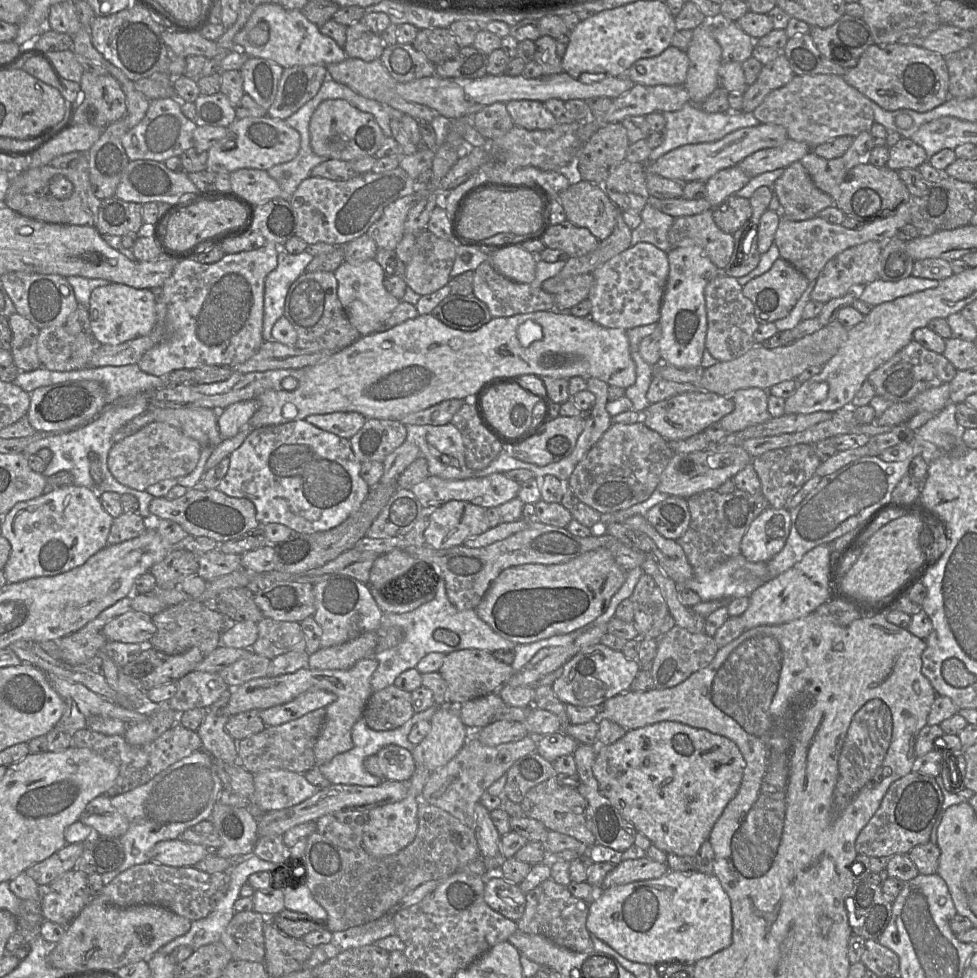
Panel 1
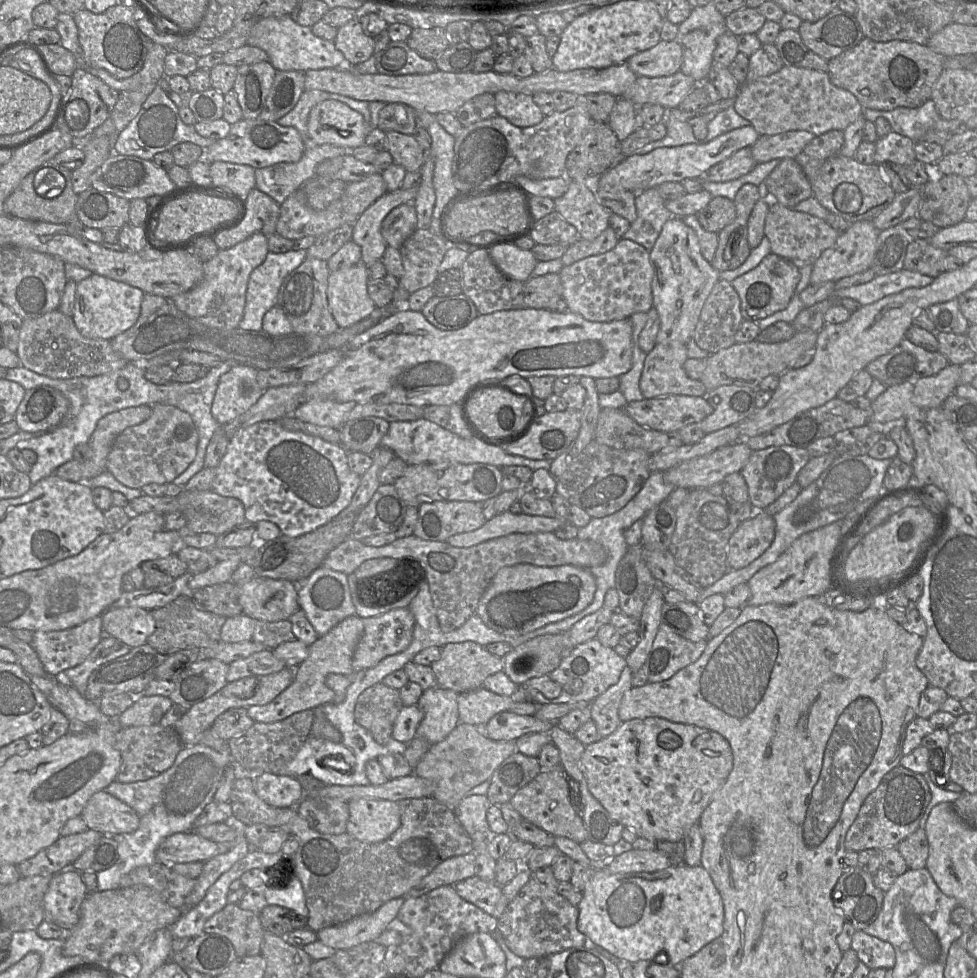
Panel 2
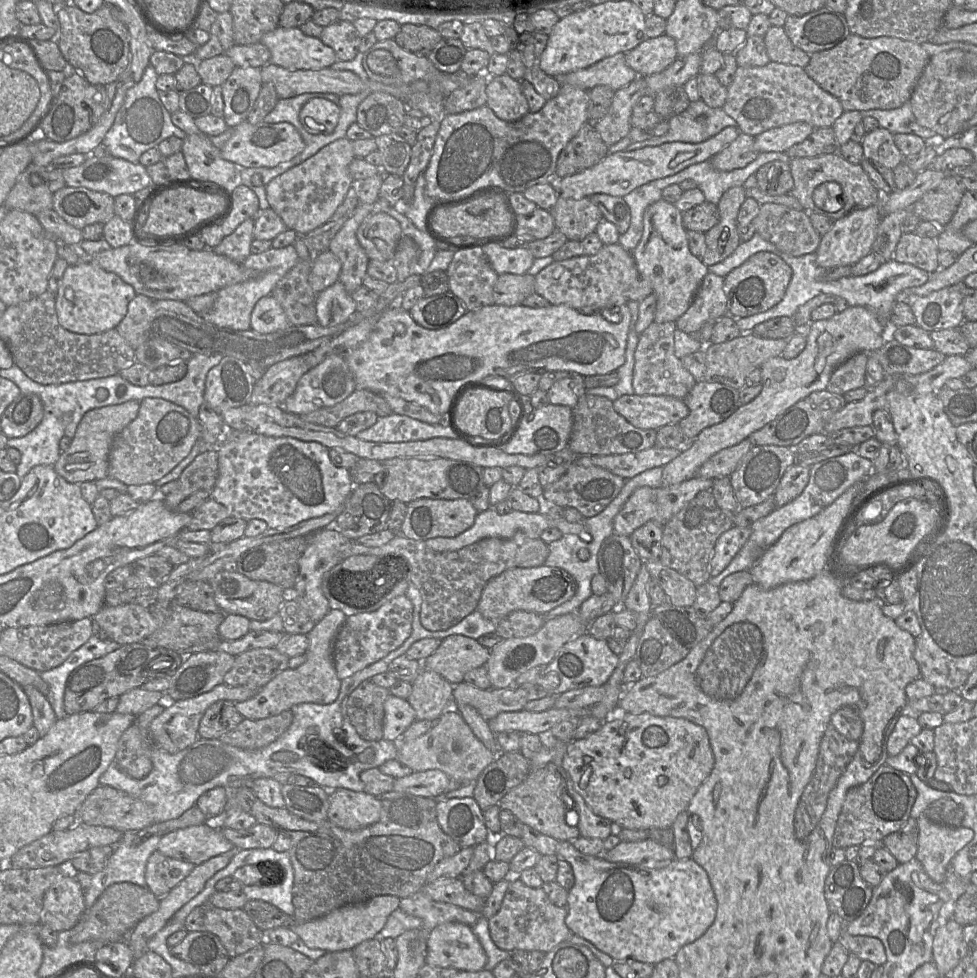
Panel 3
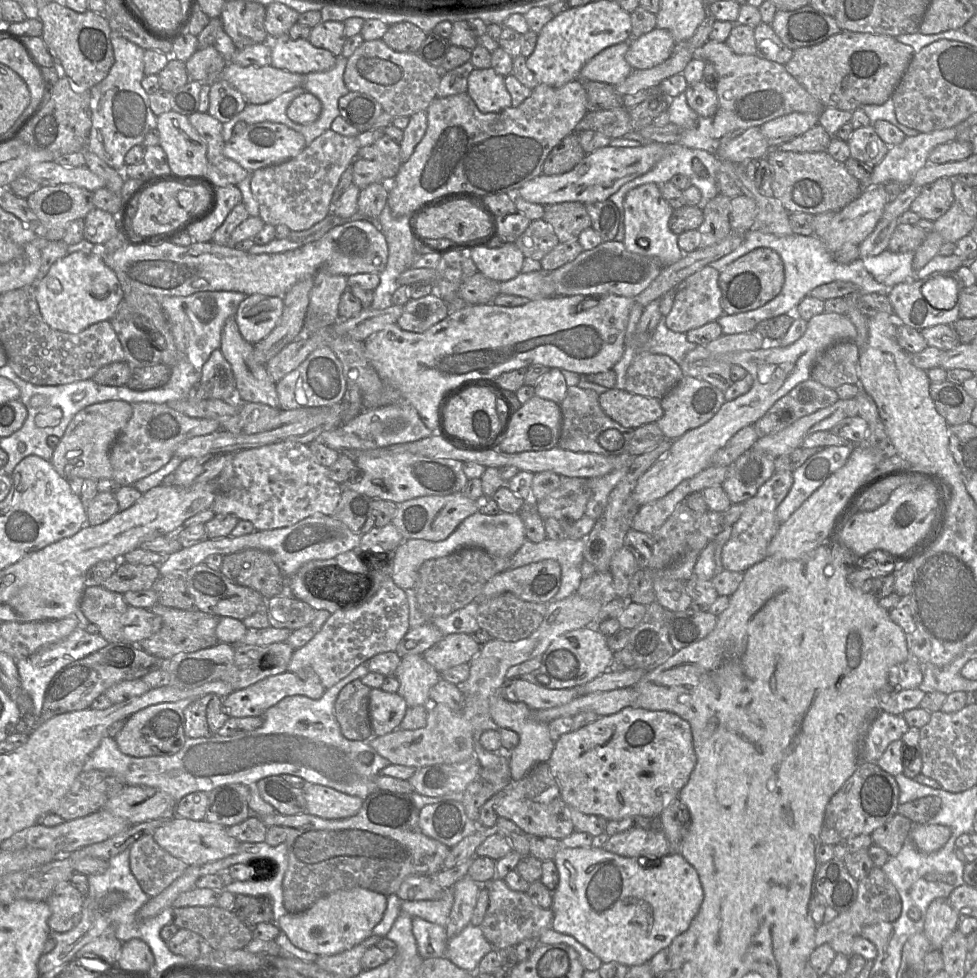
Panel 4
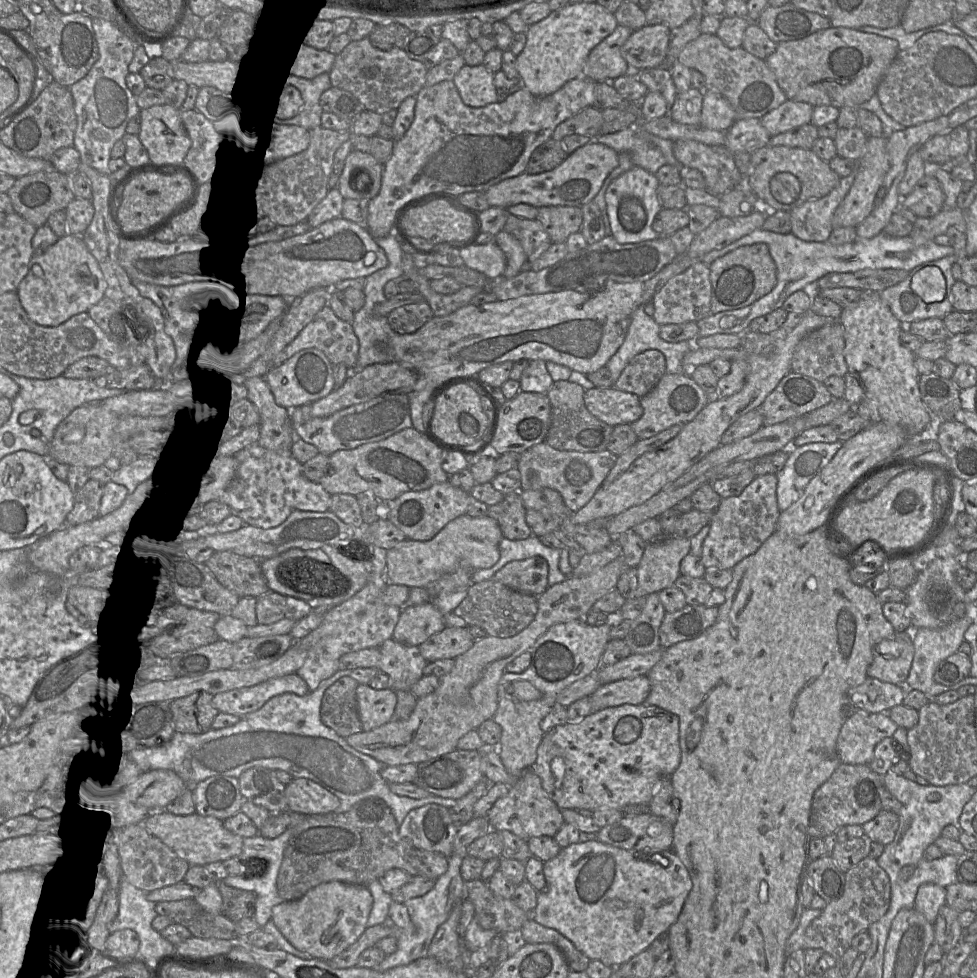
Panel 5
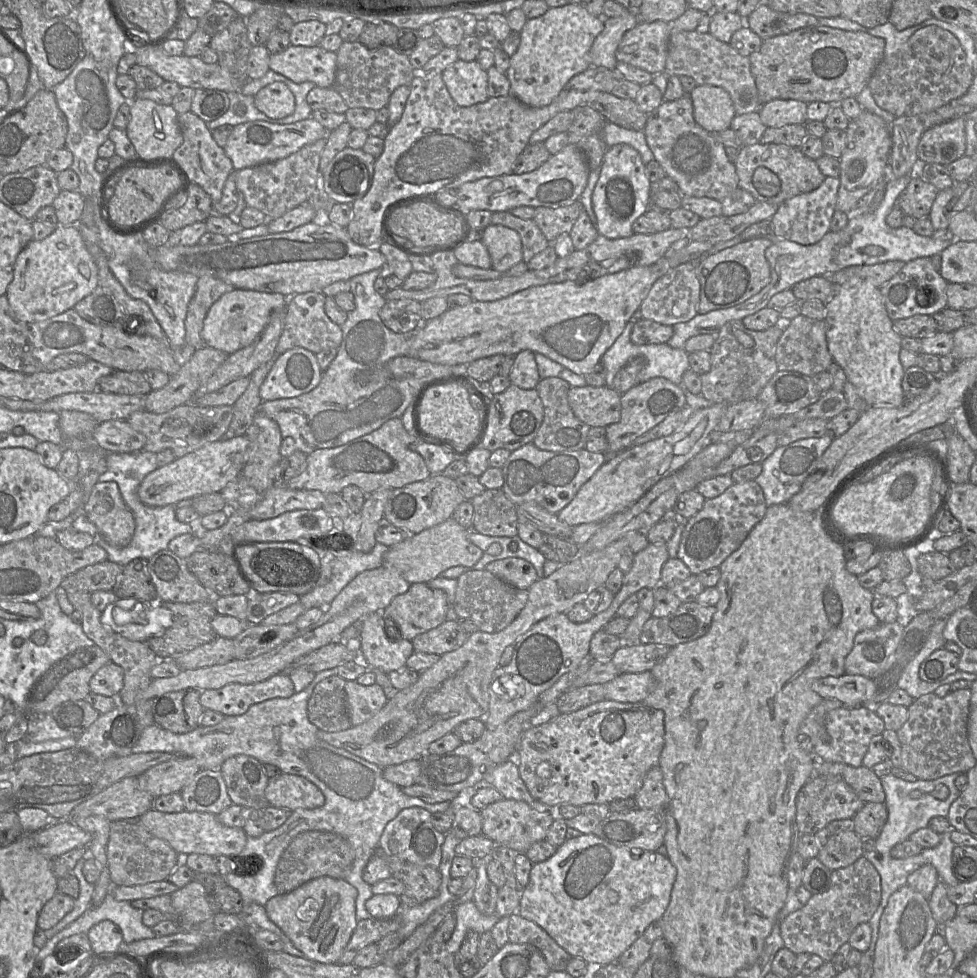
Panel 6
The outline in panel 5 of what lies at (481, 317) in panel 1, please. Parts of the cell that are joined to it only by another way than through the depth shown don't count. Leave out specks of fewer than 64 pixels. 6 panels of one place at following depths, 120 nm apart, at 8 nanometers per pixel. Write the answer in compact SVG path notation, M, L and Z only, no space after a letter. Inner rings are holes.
M421 301L398 307L386 318L394 333L410 334L417 331L433 317L429 304L426 301Z

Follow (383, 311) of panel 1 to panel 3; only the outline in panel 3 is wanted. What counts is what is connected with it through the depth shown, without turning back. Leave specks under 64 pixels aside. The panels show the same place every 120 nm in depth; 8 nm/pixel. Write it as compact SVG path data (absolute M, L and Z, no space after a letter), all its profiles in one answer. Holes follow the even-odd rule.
M339 281L317 295L317 324L332 327L342 324L356 313L356 304Z

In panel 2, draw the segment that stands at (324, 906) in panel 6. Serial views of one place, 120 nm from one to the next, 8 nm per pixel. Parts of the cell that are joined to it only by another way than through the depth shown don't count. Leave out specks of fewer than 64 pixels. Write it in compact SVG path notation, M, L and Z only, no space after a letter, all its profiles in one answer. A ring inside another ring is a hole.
M403 897L391 899L372 913L321 929L317 932L317 939L335 950L350 949L374 941L397 917L404 902Z

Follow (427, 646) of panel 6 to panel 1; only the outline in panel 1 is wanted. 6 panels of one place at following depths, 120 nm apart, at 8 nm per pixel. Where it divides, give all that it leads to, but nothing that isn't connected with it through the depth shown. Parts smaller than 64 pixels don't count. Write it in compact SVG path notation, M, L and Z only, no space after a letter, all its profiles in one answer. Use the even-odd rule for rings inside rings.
M464 649L445 655L439 673L447 684L449 704L458 707L464 702L497 692L513 676L514 671L510 665L496 660L491 652Z

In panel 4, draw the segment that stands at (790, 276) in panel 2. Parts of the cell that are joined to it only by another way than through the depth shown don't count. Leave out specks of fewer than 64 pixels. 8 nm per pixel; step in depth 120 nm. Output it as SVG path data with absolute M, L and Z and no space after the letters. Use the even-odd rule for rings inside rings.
M770 248L752 250L719 273L718 283L722 294L723 313L733 315L764 306L780 293L784 280L784 264L777 252Z

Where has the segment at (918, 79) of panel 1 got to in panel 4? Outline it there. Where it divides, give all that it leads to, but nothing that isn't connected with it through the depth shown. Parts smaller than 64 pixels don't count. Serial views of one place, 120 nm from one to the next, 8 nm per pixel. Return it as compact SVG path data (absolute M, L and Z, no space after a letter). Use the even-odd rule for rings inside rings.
M840 31L824 42L793 50L793 56L785 64L791 74L825 108L854 111L863 105L881 105L888 101L901 81L913 56L914 49L889 35Z

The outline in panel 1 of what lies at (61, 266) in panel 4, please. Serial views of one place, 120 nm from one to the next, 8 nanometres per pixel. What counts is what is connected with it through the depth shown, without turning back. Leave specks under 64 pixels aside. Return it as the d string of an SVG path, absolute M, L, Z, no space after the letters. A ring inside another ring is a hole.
M109 283L95 288L87 307L90 335L102 345L116 345L145 336L156 321L155 298L150 289L136 289L124 284Z

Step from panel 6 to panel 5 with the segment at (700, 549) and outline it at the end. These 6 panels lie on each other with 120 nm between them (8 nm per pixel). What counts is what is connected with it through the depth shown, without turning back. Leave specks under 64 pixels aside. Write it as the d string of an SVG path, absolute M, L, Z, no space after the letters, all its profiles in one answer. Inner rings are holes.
M775 474L756 476L740 495L721 500L708 524L709 533L702 546L700 559L706 570L732 569L742 559L755 553L776 532L780 516L777 483Z

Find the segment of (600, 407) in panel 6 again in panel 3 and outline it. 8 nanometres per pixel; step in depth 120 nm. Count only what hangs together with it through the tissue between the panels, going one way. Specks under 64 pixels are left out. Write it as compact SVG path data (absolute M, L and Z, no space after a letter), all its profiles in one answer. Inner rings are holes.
M622 395L612 403L617 413L640 429L678 424L689 414L683 399L666 395Z

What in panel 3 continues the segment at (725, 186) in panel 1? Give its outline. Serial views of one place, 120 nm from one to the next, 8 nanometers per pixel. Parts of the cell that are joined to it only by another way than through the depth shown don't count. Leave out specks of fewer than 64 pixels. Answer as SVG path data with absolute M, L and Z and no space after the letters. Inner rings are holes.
M740 133L730 145L711 159L713 167L720 171L732 171L753 162L759 155L754 147L754 139L753 136Z

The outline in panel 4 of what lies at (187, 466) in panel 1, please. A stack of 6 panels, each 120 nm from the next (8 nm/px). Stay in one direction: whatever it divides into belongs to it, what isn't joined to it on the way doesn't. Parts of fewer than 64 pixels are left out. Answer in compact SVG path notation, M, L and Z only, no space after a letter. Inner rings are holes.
M134 403L130 419L110 448L113 479L121 486L132 486L136 481L166 465L183 442L193 437L209 435L219 429L220 424L216 420L190 417L165 403Z

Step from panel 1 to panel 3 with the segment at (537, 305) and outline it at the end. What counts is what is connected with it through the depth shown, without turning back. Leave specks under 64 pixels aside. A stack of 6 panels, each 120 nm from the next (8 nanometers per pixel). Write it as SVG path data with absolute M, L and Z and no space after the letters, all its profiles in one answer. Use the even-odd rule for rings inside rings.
M482 248L456 251L446 273L449 292L457 296L467 310L495 304L494 286L499 275L491 267Z

